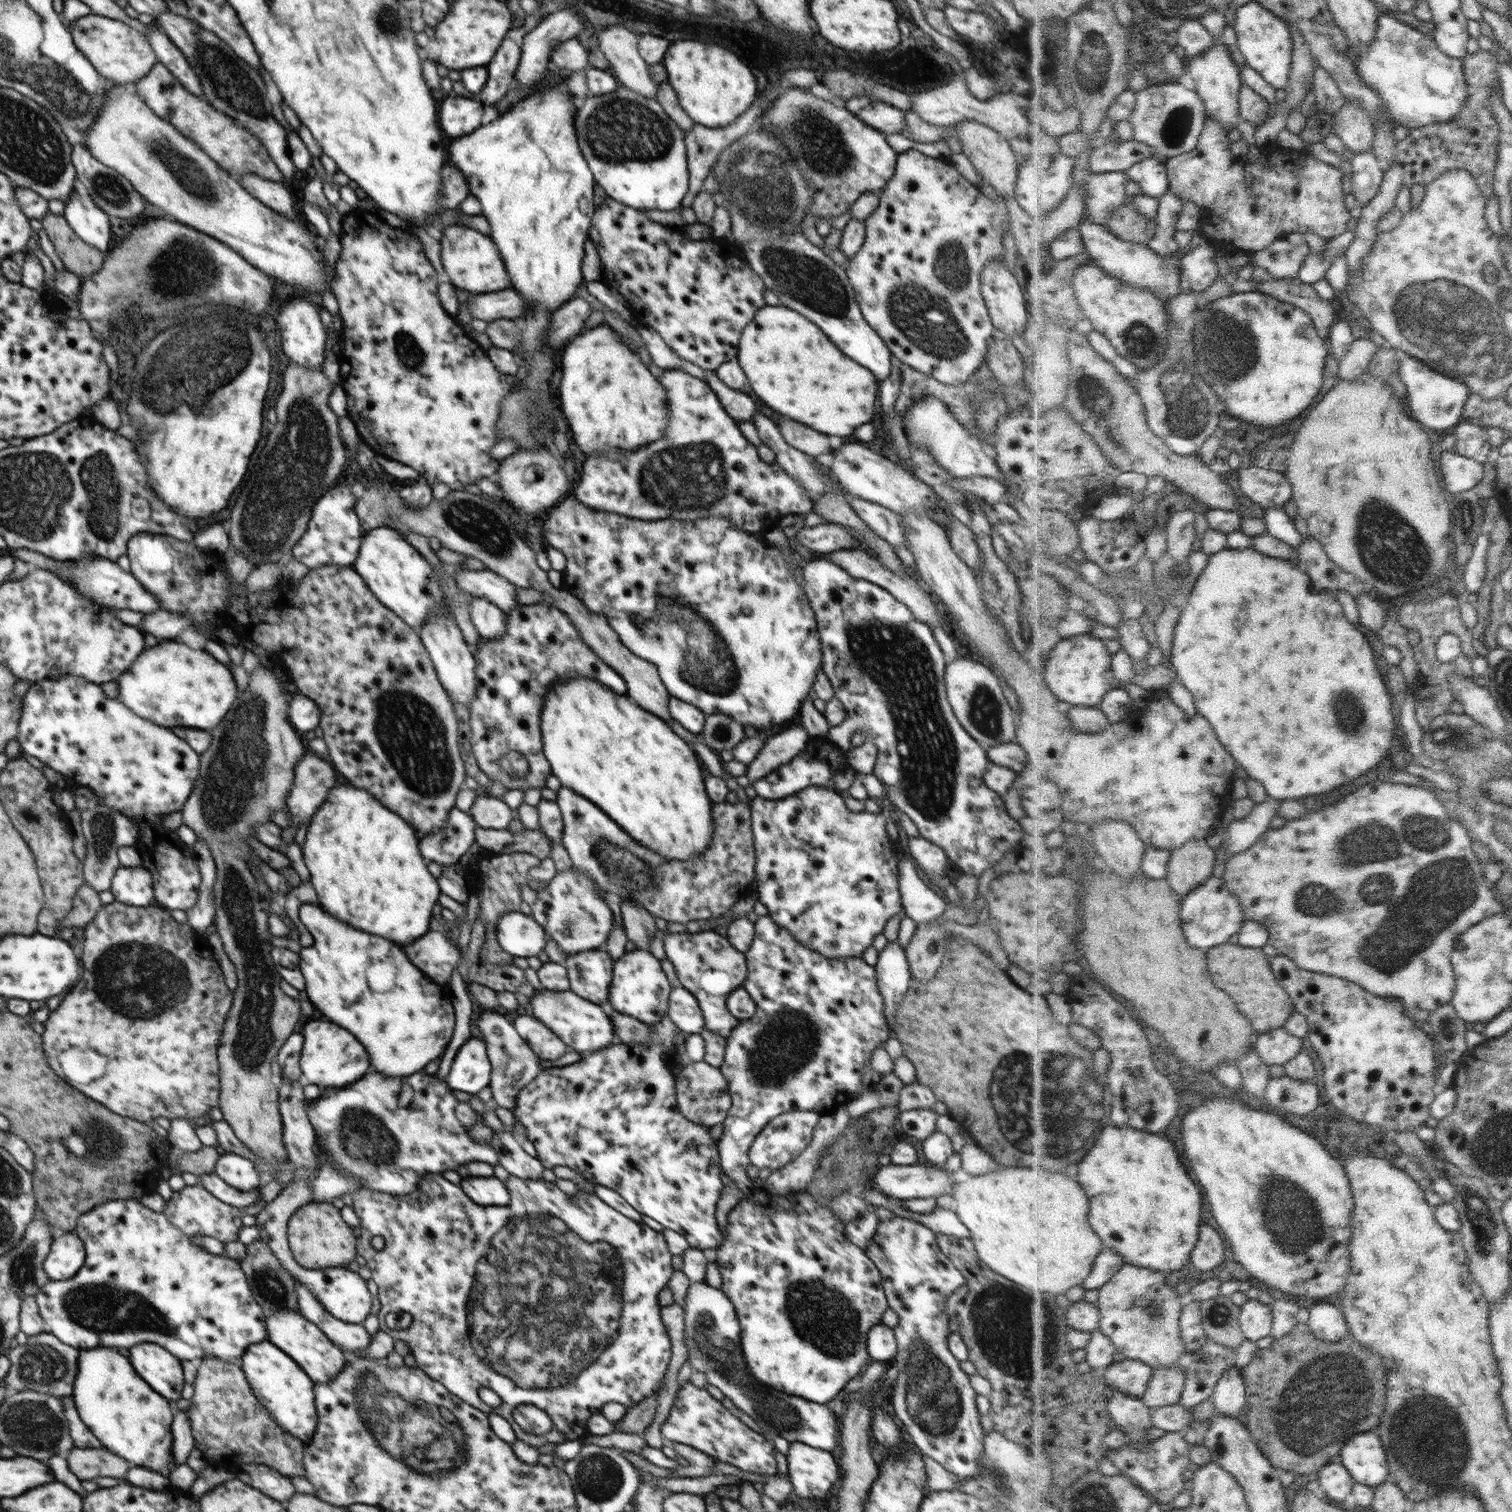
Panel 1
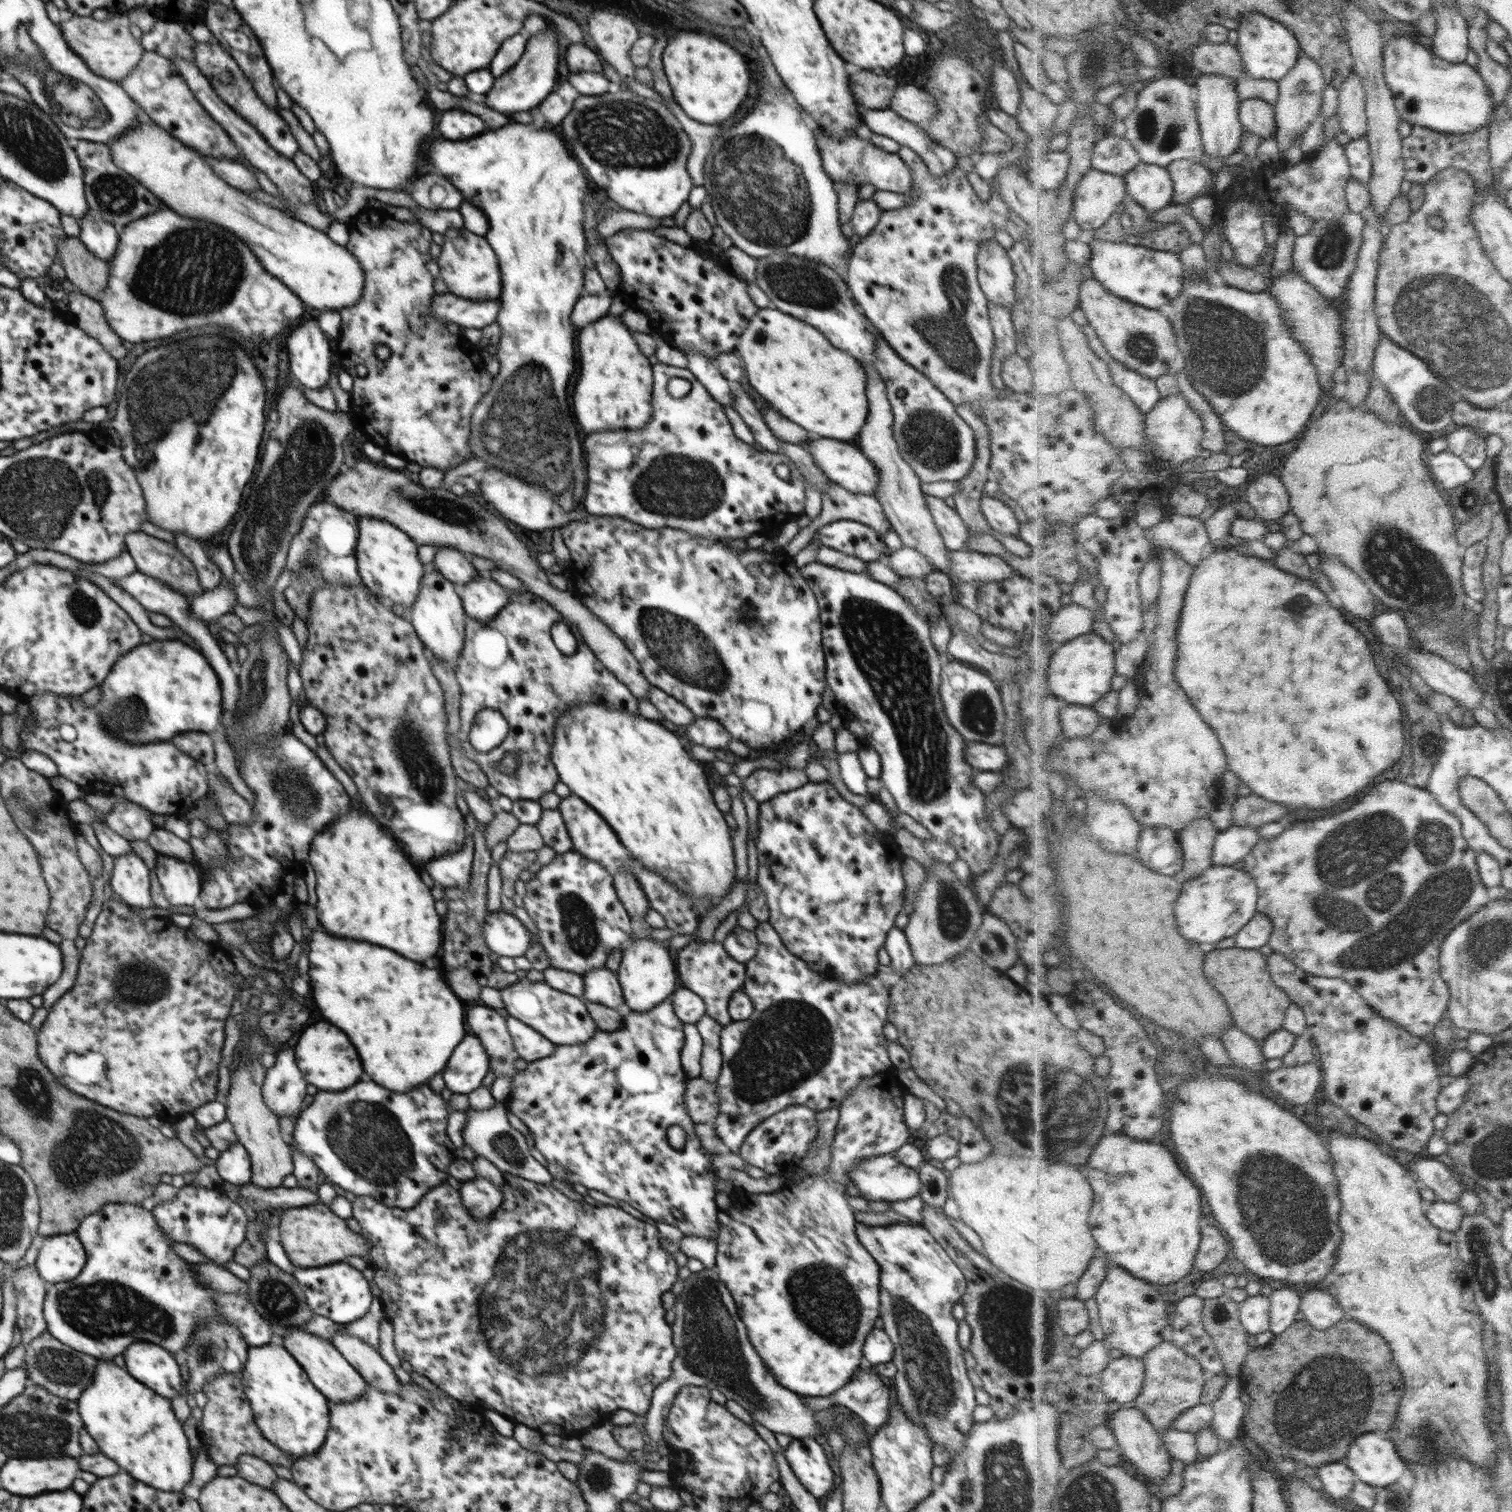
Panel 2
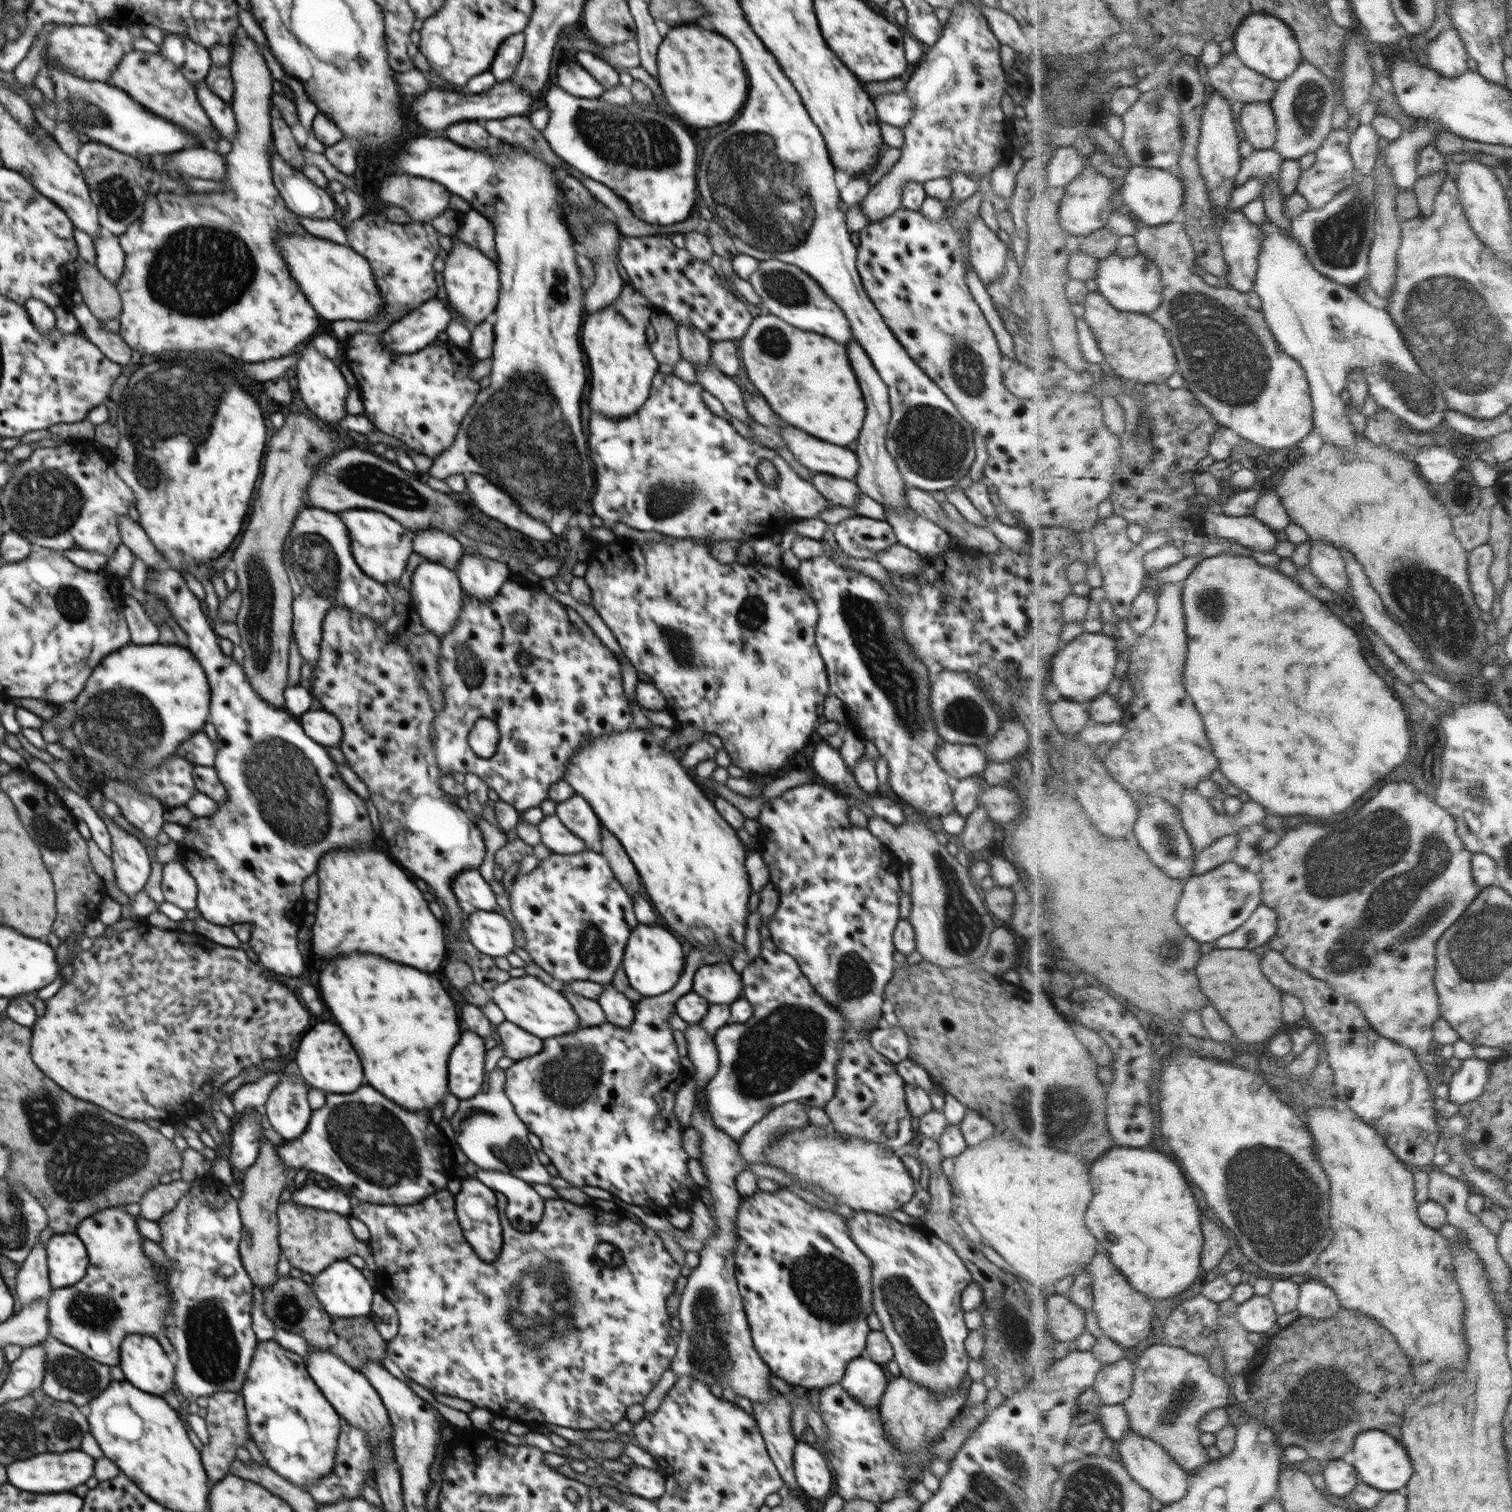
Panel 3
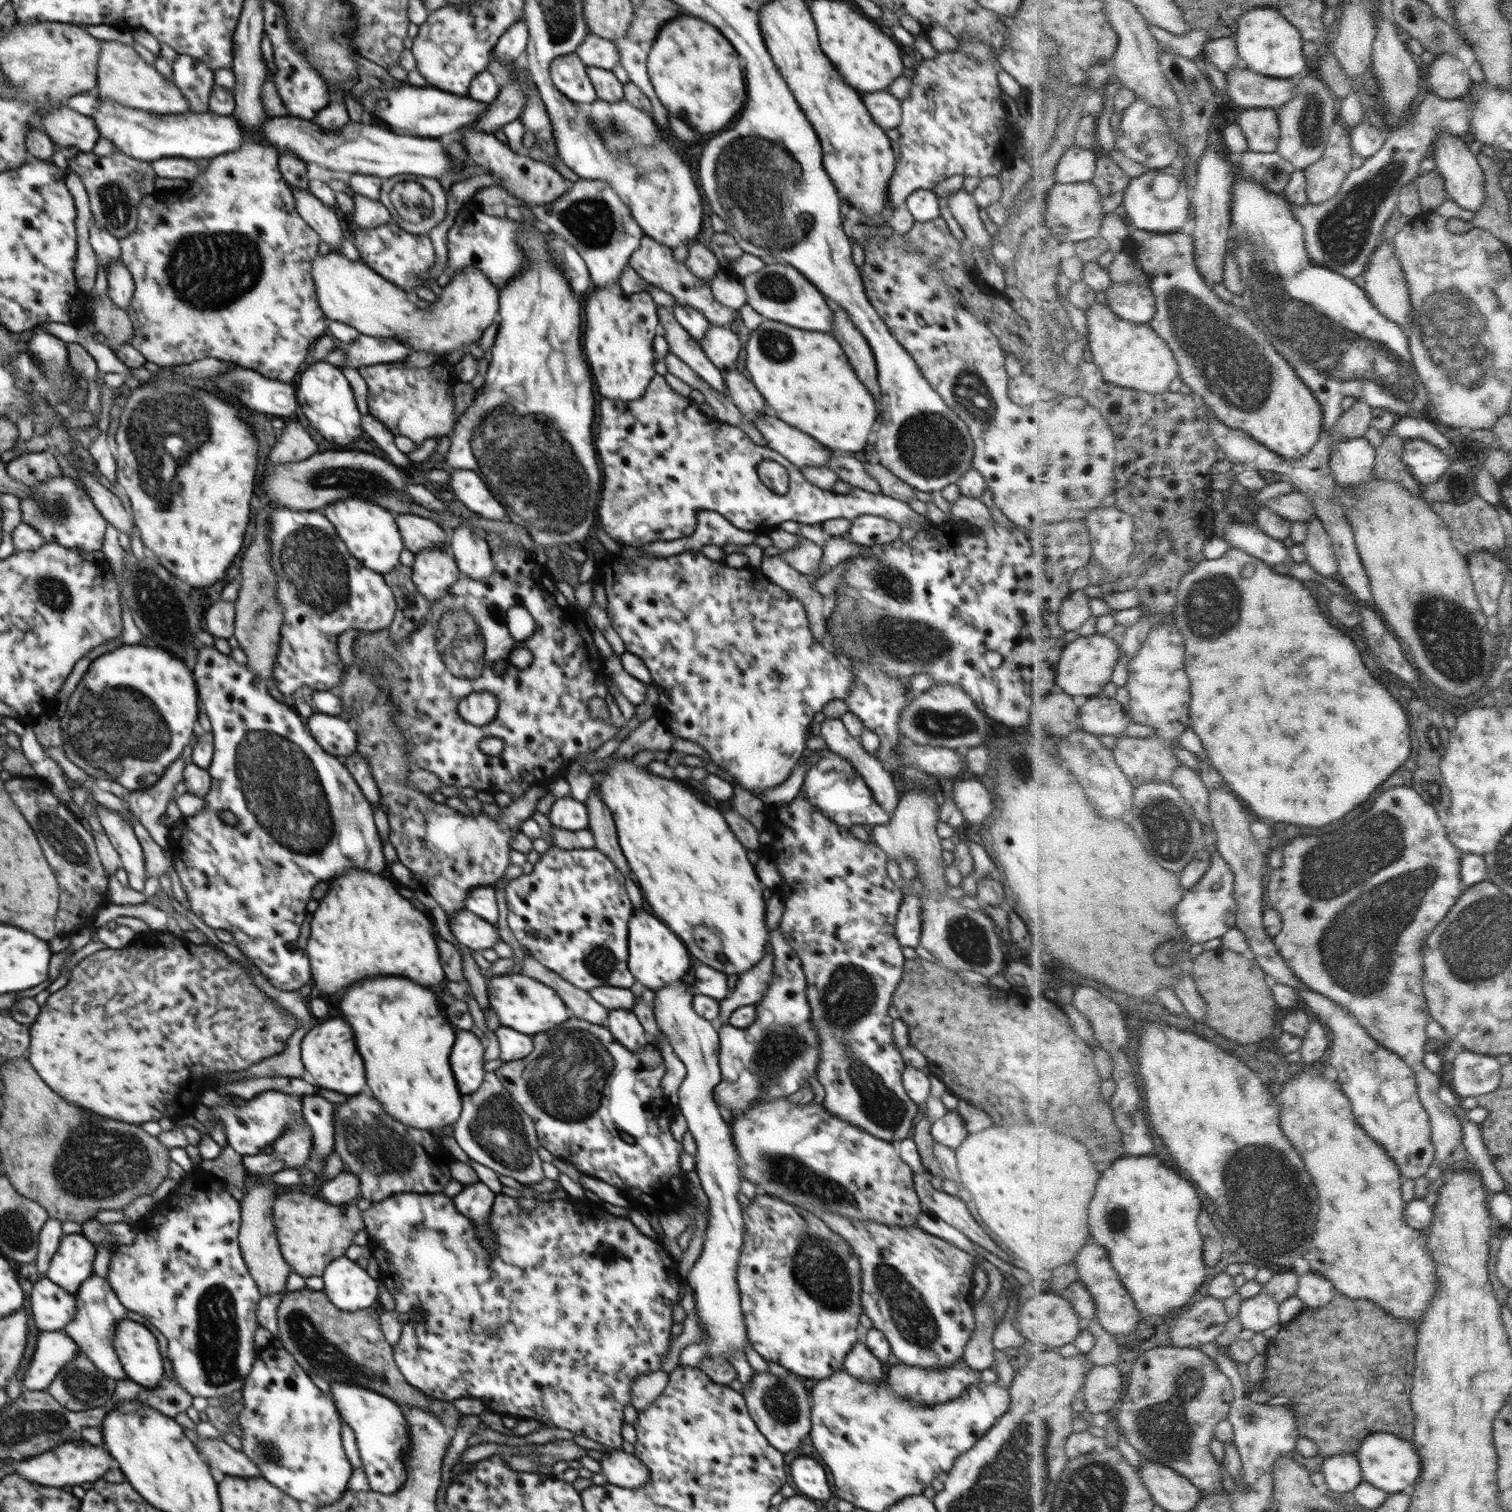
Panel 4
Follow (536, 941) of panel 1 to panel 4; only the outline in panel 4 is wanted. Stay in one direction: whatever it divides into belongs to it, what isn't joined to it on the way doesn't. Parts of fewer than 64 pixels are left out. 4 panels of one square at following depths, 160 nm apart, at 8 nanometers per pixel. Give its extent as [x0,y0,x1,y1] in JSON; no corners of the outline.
[448,908,501,952]

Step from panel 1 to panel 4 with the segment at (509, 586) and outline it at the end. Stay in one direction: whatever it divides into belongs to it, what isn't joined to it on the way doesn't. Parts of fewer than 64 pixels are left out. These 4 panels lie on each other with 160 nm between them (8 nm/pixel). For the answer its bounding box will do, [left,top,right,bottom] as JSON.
[395,514,449,554]

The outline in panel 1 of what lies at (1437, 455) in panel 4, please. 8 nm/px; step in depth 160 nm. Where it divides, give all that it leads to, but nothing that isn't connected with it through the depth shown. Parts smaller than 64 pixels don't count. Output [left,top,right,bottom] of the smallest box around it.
[1439,450,1482,492]

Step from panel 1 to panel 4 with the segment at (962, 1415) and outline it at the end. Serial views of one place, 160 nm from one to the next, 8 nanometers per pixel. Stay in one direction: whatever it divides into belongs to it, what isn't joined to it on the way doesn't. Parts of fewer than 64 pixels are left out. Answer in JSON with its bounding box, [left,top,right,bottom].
[820,1212,977,1368]

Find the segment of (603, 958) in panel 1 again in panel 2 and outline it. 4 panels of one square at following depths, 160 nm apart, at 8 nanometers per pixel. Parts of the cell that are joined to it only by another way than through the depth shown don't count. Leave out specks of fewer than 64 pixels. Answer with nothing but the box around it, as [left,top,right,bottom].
[582,966,626,1011]

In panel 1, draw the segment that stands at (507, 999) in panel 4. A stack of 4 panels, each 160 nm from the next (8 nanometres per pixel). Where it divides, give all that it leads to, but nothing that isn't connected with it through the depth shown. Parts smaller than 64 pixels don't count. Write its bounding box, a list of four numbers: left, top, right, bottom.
[528,991,618,1054]

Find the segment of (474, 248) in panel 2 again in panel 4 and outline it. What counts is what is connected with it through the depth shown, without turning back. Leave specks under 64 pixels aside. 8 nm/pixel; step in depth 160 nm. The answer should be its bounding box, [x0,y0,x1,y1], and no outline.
[310,252,499,362]

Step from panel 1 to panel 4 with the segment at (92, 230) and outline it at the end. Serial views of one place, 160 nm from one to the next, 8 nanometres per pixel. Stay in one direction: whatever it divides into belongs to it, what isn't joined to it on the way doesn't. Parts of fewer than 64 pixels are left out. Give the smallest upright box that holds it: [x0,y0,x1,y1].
[106,258,135,312]

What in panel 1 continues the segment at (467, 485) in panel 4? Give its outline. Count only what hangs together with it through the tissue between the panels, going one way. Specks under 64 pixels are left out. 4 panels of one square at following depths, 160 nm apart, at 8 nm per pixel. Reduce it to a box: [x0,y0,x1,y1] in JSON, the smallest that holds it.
[496,448,569,517]

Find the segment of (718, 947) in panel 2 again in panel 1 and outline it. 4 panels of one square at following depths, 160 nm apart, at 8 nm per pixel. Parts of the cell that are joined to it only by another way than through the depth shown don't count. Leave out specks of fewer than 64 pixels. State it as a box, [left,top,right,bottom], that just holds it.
[664,930,747,1040]

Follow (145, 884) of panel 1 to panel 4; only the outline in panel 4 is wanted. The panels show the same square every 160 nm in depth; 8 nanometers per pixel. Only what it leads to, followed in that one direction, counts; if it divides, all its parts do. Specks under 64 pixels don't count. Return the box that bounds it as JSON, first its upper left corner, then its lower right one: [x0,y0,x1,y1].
[93,805,146,892]

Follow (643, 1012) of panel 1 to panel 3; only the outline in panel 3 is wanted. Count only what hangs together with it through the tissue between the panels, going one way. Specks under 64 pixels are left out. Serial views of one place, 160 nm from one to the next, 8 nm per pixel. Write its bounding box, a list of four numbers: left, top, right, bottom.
[622,923,685,997]

